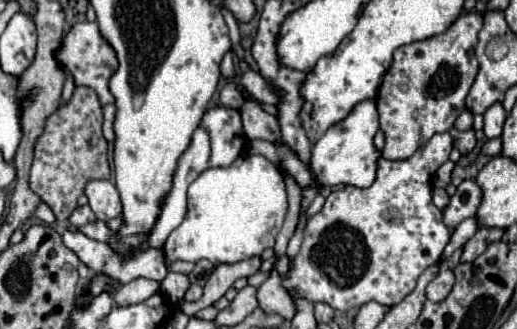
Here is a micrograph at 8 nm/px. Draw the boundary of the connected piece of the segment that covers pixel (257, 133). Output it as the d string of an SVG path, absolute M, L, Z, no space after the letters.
M245 101L239 111L241 111L243 131L245 131L247 139L273 141L273 137L277 137L277 141L281 141L281 135L277 133L277 119L273 115L265 113L257 103Z

